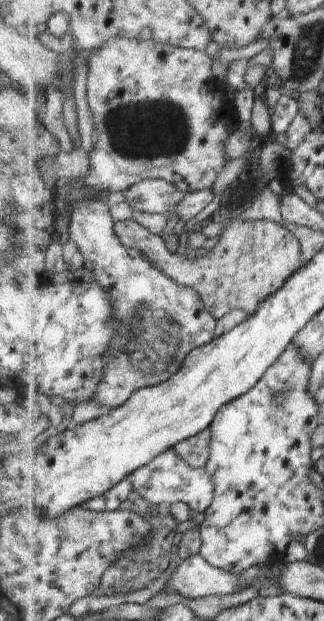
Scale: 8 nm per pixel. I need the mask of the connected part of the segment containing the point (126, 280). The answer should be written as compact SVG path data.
M92 200L77 203L61 222L66 237L77 243L83 252L86 268L93 273L94 280L109 291L113 299L115 342L111 344L111 357L107 360L104 380L92 399L109 409L119 408L136 391L166 383L187 363L192 351L210 344L216 338L218 319L204 306L201 294L196 289L176 282L146 256L130 256L130 250L116 232L115 218L111 213L111 206L106 202Z

